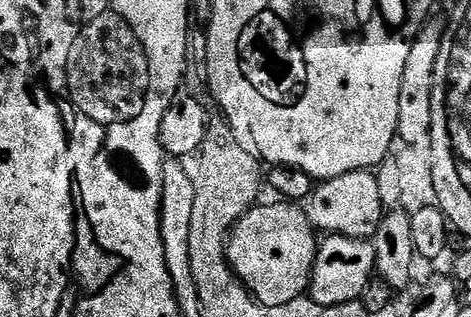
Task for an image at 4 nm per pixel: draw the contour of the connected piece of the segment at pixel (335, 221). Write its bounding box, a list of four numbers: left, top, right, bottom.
[304,170,386,240]

